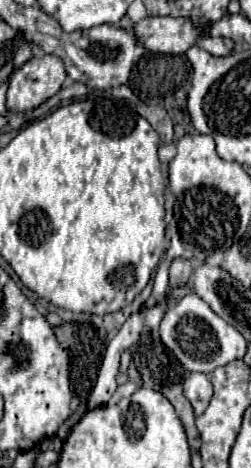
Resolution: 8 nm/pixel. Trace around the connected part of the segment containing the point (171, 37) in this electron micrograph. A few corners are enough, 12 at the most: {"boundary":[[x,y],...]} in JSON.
{"boundary":[[144,18],[134,32],[156,54],[198,40],[190,18]]}

